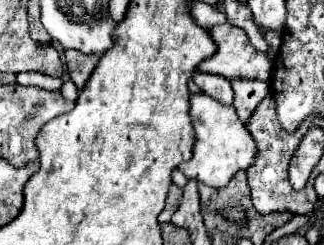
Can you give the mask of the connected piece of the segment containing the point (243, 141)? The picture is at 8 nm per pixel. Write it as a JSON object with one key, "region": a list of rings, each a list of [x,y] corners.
{"region":[[[206,93],[192,95],[190,105],[192,105],[190,117],[196,129],[194,157],[188,163],[182,163],[178,169],[188,179],[196,179],[200,183],[206,183],[208,187],[216,187],[216,189],[226,187],[236,171],[246,171],[254,163],[256,143],[248,133],[246,125],[240,123],[232,105],[222,105],[216,99],[208,97]]]}

